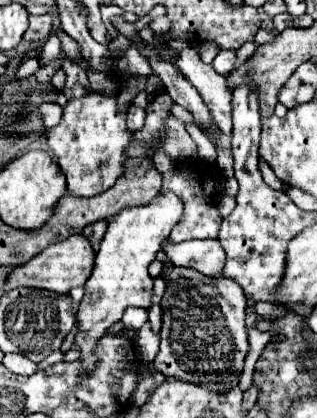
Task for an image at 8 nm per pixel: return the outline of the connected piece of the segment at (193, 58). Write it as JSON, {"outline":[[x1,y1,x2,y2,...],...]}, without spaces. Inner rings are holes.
{"outline":[[168,42,174,50,180,50,180,58,176,60,180,72,190,80,190,84,200,92,206,106,212,110,212,118,216,118,216,124,224,134,232,132,232,92,224,86,224,76,218,74,210,64,204,64,198,56,198,50,190,42]]}

